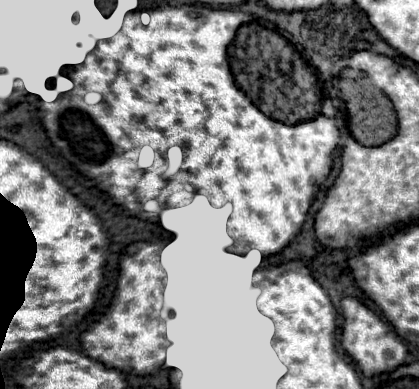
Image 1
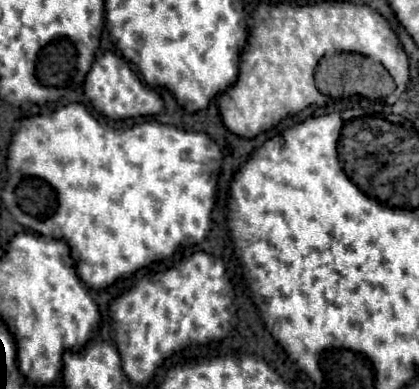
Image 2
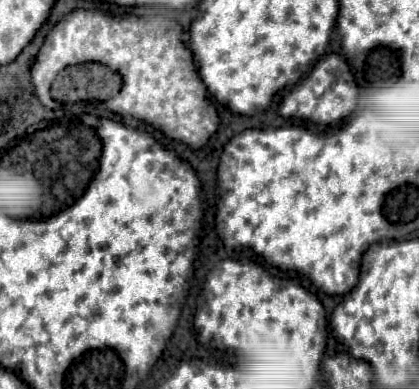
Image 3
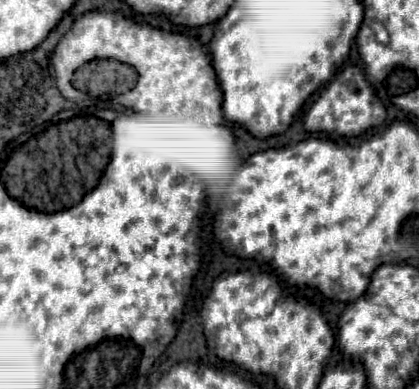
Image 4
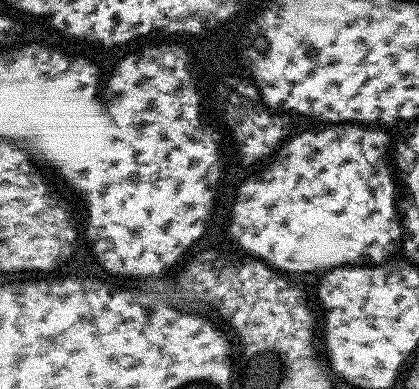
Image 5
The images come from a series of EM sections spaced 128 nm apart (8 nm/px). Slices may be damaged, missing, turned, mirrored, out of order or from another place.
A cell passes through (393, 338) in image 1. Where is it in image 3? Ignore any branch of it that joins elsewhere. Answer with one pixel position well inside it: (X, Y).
(330, 93)

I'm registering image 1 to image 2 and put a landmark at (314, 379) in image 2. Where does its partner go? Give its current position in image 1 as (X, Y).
(60, 156)

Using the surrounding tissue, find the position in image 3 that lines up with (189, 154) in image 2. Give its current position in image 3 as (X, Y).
(258, 149)

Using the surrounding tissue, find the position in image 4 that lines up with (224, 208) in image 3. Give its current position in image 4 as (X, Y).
(249, 207)

